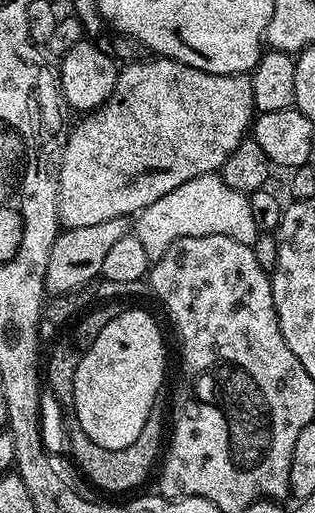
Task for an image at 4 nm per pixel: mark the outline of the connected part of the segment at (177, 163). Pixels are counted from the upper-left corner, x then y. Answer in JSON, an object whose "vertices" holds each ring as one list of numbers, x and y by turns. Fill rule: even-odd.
{"vertices":[[149,57,146,63,133,63,130,67,122,66,117,73,115,89,111,97,102,107,90,111,77,128,70,130,65,136,65,146,61,148,61,161,57,168,59,181,59,197,57,198,57,217,66,228,83,225,99,225,99,221,111,221,115,217,133,217,161,197,179,188,184,182,203,174,220,172,221,166,231,157,231,153,239,146,241,140,250,134,251,124,255,118,253,106,253,81,248,74,244,75,212,75,203,73,203,69,195,69,191,65,183,65,174,59]]}

